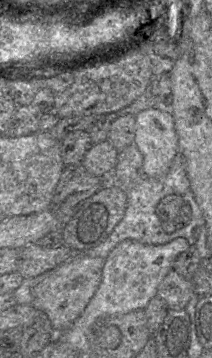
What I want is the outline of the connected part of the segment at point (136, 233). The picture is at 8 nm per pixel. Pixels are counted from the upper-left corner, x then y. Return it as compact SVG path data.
M178 153L168 171L168 173L160 178L146 178L137 182L129 189L125 189L127 193L127 207L123 219L115 226L108 238L98 246L85 251L84 253L90 257L101 257L105 259L109 253L124 240L135 240L147 245L162 245L175 240L176 231L168 234L163 230L162 220L156 213L158 203L168 195L183 196L191 190L190 181L186 171L186 161L183 155Z

